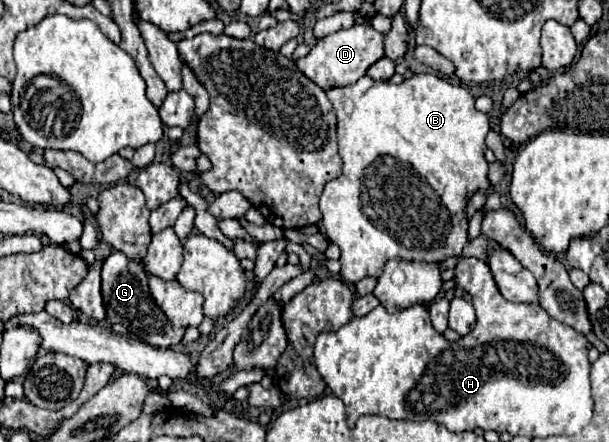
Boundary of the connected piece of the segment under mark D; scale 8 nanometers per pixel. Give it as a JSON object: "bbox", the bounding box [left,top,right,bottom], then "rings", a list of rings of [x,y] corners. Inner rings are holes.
{"bbox":[296,25,384,89],"rings":[[[354,25],[350,29],[336,31],[320,39],[306,57],[296,61],[296,65],[318,87],[328,89],[328,87],[338,87],[338,85],[342,87],[356,83],[368,71],[368,67],[382,57],[384,57],[384,33],[374,31],[370,25]]]}

